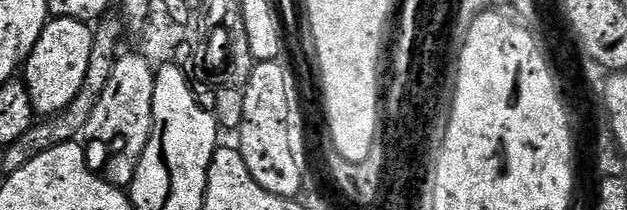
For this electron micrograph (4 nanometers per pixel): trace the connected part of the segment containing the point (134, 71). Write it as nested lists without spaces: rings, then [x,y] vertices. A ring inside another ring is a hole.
[[[140,52],[128,54],[121,53],[114,64],[114,72],[110,72],[110,80],[86,124],[83,137],[89,138],[92,142],[112,142],[117,138],[121,142],[120,151],[108,162],[106,177],[113,186],[121,188],[131,187],[136,169],[140,163],[142,152],[146,152],[146,144],[152,135],[152,125],[154,124],[154,84],[156,83],[156,70],[151,62]]]

